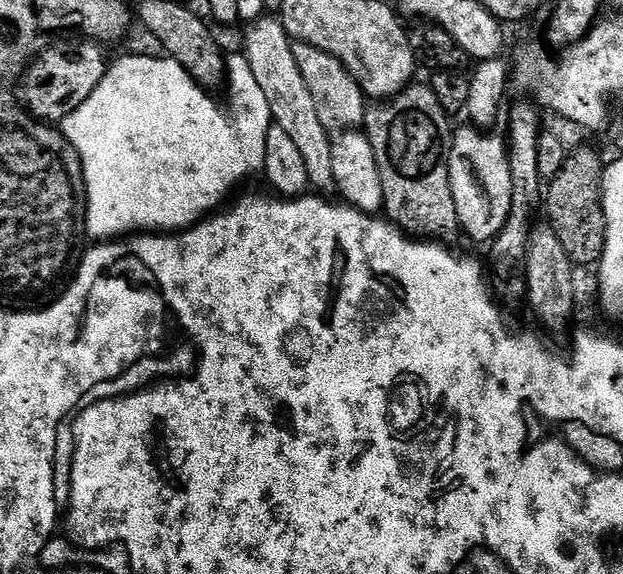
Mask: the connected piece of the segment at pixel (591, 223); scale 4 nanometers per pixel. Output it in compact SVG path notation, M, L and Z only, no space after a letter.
M576 149L565 156L562 171L554 175L554 179L547 182L546 196L543 198L543 208L548 208L547 224L551 225L560 243L565 247L566 255L576 267L581 265L595 266L604 254L606 243L606 215L604 214L604 180L605 162L600 162L600 157L592 149Z

